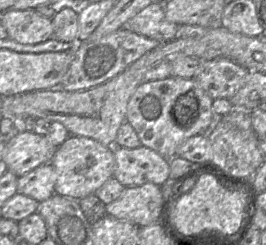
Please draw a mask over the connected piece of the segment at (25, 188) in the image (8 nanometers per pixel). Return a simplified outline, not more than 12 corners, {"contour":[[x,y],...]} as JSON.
{"contour":[[40,165],[19,177],[17,193],[38,202],[55,193],[55,170]]}

